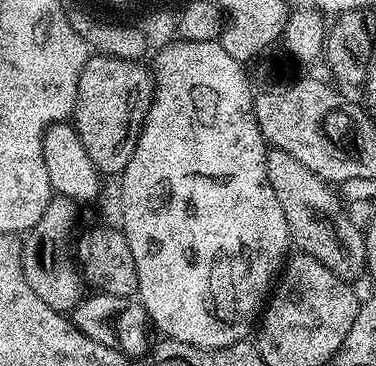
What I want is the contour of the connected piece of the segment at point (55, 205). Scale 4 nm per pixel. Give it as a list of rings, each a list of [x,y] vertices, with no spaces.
[[[52,196],[45,207],[45,215],[26,234],[23,241],[23,270],[25,279],[41,303],[49,303],[51,309],[70,311],[85,296],[85,277],[77,264],[76,254],[67,244],[71,241],[71,228],[75,225],[76,202],[68,197]]]

